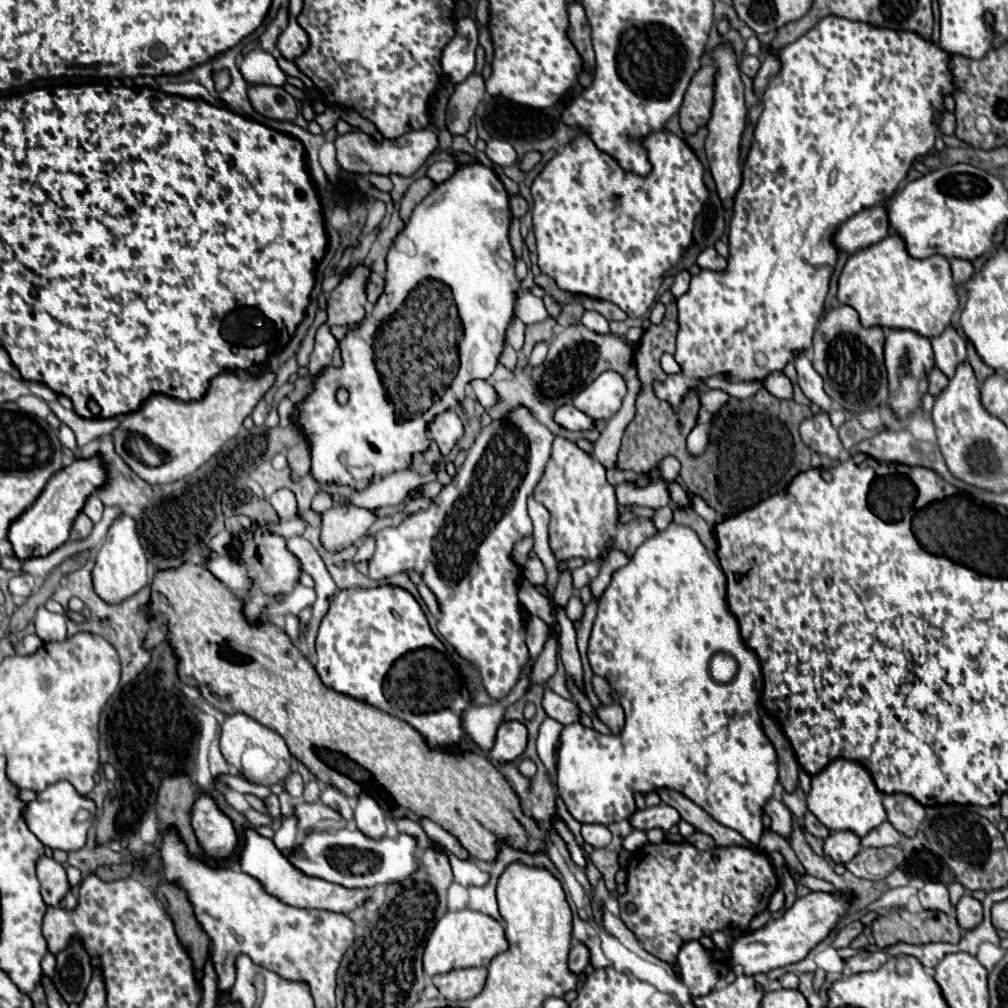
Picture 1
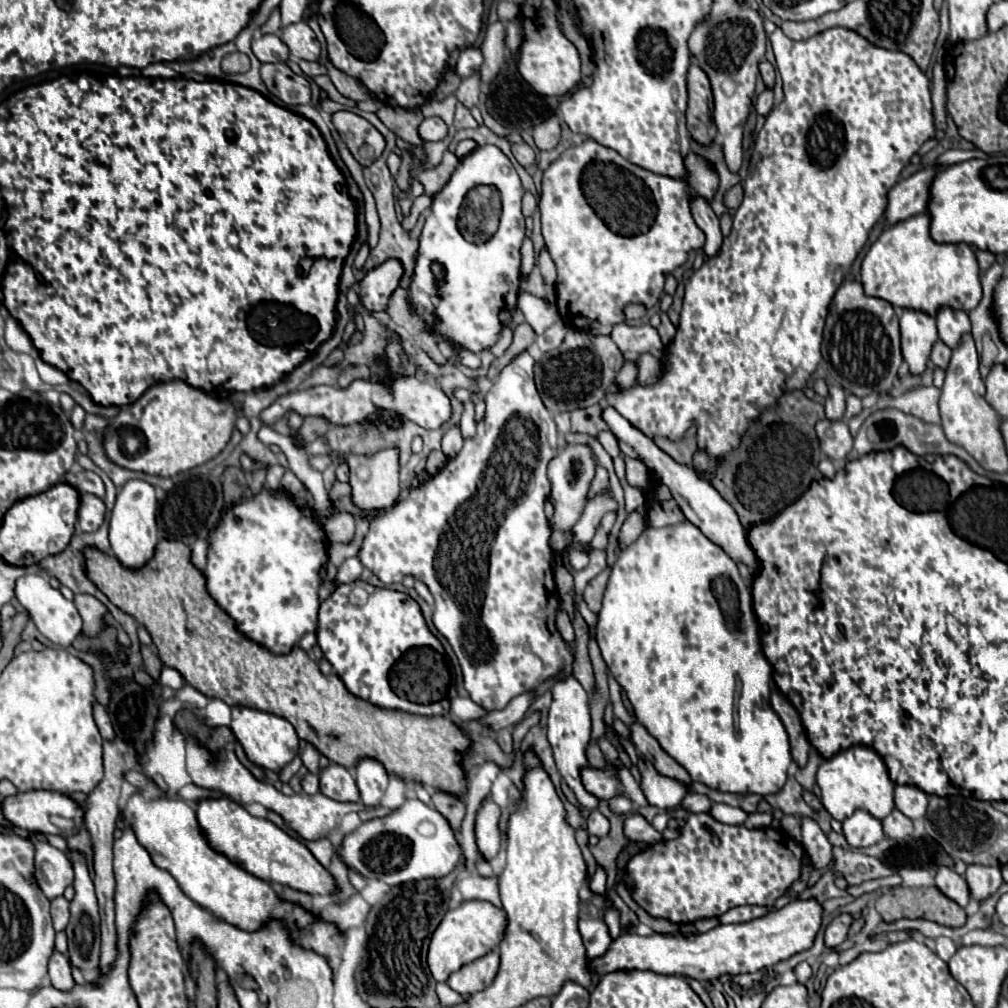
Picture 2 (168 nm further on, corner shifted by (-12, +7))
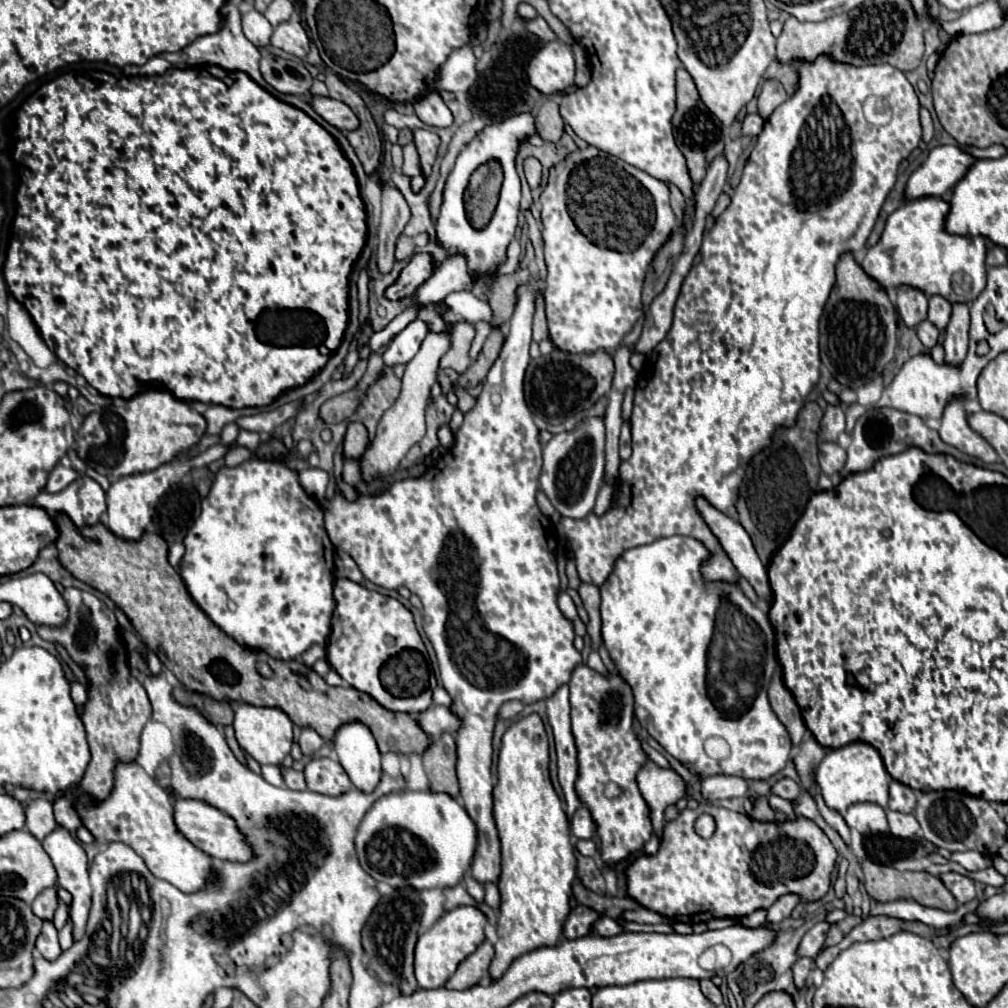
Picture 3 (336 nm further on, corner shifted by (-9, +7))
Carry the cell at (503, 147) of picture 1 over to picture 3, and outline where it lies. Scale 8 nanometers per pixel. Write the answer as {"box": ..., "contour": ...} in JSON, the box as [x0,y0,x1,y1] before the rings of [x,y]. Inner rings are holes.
{"box":[524,158,542,188],"contour":[[[526,158],[524,160],[524,174],[526,174],[526,180],[530,184],[530,188],[538,188],[540,182],[542,182],[542,166],[536,158]]]}

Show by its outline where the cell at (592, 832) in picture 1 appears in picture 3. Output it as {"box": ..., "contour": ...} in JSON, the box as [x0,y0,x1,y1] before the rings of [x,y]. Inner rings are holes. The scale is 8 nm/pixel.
{"box":[570,806,596,838],"contour":[[[580,806],[570,818],[570,832],[574,838],[594,838],[596,828],[592,828],[592,816],[588,816],[584,806]]]}

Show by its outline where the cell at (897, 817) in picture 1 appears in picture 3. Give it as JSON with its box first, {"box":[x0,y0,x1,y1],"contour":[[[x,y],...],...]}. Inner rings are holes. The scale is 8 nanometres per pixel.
{"box":[890,780,916,812],"contour":[[[898,780],[890,782],[890,810],[896,812],[912,812],[916,806],[916,794],[912,788],[908,788],[906,784],[900,784]]]}

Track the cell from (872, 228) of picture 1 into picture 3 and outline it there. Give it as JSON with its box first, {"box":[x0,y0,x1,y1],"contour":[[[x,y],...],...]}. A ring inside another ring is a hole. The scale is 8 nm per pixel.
{"box":[908,146,976,198],"contour":[[[960,146],[932,148],[926,162],[908,180],[908,198],[948,196],[974,162],[976,158]]]}

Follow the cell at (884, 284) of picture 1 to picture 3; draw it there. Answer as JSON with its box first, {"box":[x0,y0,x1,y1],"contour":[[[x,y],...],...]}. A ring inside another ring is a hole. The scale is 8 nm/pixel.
{"box":[862,196,986,302],"contour":[[[924,196],[924,198],[904,202],[896,212],[892,212],[892,216],[888,216],[880,242],[868,248],[862,260],[864,272],[872,276],[874,280],[878,280],[882,288],[890,288],[896,284],[916,284],[916,288],[924,288],[926,296],[940,294],[948,302],[956,302],[956,300],[972,302],[984,290],[984,284],[986,284],[986,262],[984,262],[986,238],[948,234],[944,230],[944,220],[948,216],[948,210],[950,210],[950,204],[940,196]]]}

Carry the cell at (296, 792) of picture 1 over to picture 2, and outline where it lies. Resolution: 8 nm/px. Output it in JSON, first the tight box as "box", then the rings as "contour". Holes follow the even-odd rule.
{"box":[301,744,319,774],"contour":[[[307,744],[307,748],[303,750],[303,754],[301,754],[301,760],[303,760],[303,766],[311,772],[311,774],[319,774],[319,752],[311,746],[311,744]]]}

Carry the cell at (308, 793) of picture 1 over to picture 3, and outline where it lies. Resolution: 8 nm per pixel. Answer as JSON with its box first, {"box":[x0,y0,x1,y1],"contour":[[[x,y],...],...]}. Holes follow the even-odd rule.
{"box":[282,768,306,790],"contour":[[[282,768],[282,778],[284,778],[286,788],[290,788],[290,790],[306,790],[306,780],[304,780],[302,772],[298,772],[294,768]]]}

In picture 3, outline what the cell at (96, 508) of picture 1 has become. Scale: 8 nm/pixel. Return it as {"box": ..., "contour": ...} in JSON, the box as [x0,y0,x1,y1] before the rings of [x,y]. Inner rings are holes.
{"box":[44,464,78,494],"contour":[[[56,464],[50,474],[48,474],[48,480],[46,480],[46,486],[44,486],[44,492],[48,494],[56,494],[60,490],[64,490],[72,480],[76,480],[78,474],[72,470],[72,468],[64,468],[62,464]]]}

